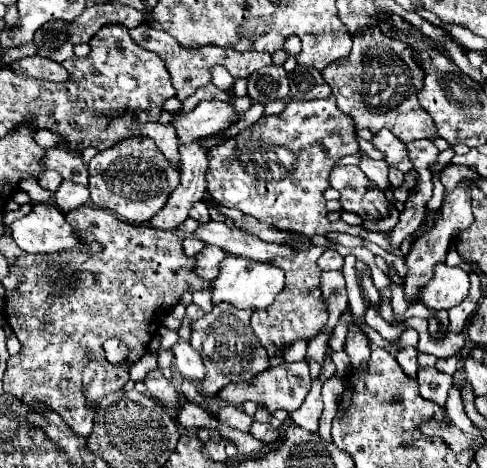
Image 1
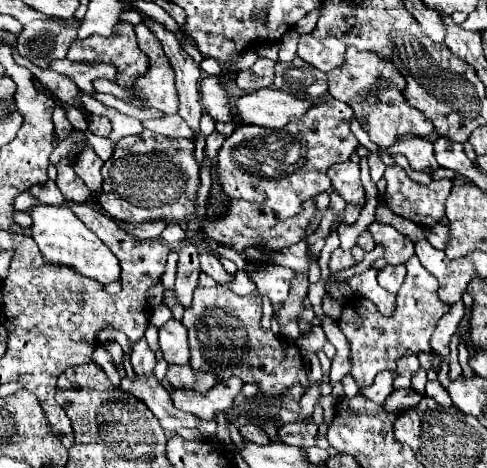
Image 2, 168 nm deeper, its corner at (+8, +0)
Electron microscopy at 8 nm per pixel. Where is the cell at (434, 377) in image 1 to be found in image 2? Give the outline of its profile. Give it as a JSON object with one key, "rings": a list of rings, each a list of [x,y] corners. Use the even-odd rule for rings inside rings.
{"rings":[[[404,389],[404,391],[394,391],[386,401],[384,401],[384,411],[388,413],[402,413],[404,409],[410,409],[416,401],[420,401],[422,395],[418,395],[414,389]]]}

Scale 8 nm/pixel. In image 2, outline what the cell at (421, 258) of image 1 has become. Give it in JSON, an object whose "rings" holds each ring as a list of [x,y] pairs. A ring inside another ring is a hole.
{"rings":[[[418,259],[406,261],[406,281],[398,291],[396,309],[390,317],[384,317],[376,306],[364,297],[348,297],[340,315],[340,329],[350,343],[352,353],[352,377],[358,387],[372,385],[374,377],[382,371],[394,371],[396,359],[404,355],[418,355],[430,351],[430,335],[442,315],[448,313],[450,305],[438,299],[438,281],[420,265]]]}

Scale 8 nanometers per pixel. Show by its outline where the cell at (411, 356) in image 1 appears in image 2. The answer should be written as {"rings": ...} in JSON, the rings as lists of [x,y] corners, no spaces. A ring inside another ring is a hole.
{"rings":[[[394,373],[380,375],[380,377],[376,377],[376,381],[369,387],[362,387],[360,395],[366,397],[366,399],[370,399],[370,401],[376,401],[380,405],[380,401],[385,401],[388,395],[394,391],[392,381],[394,381]]]}

